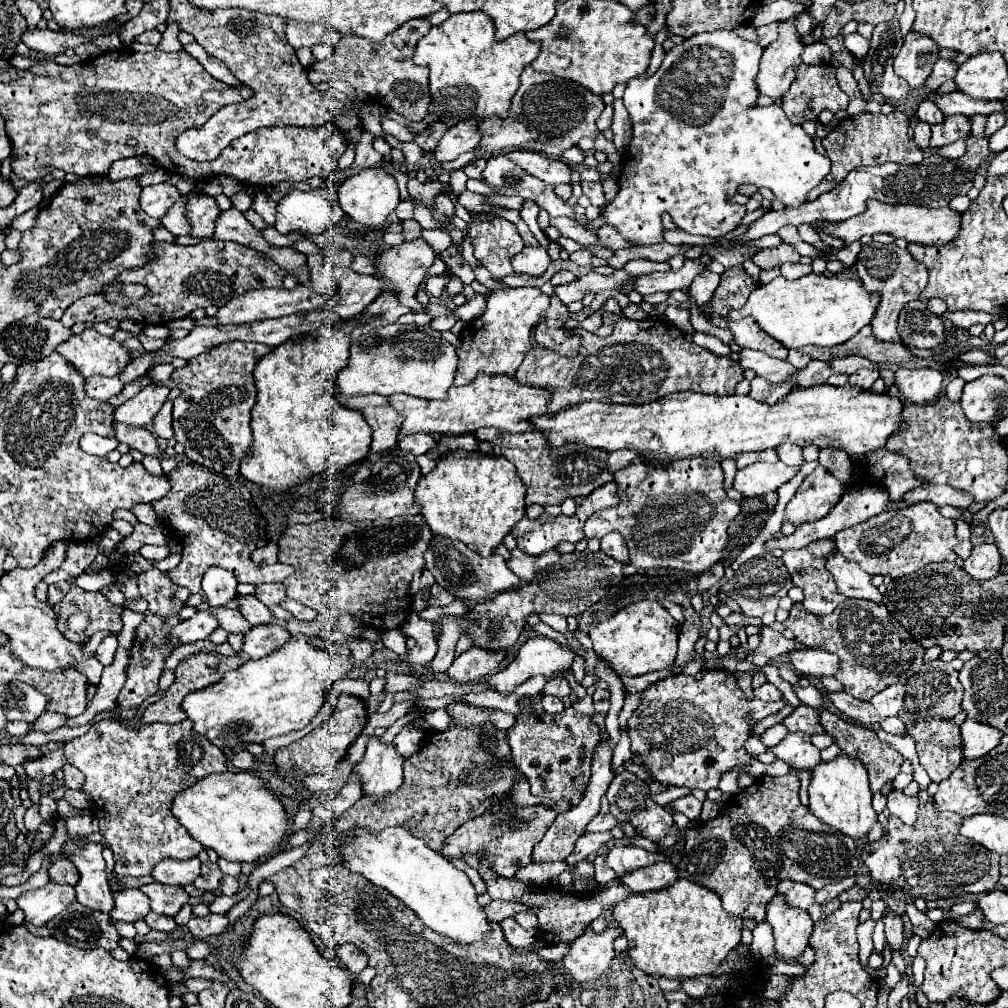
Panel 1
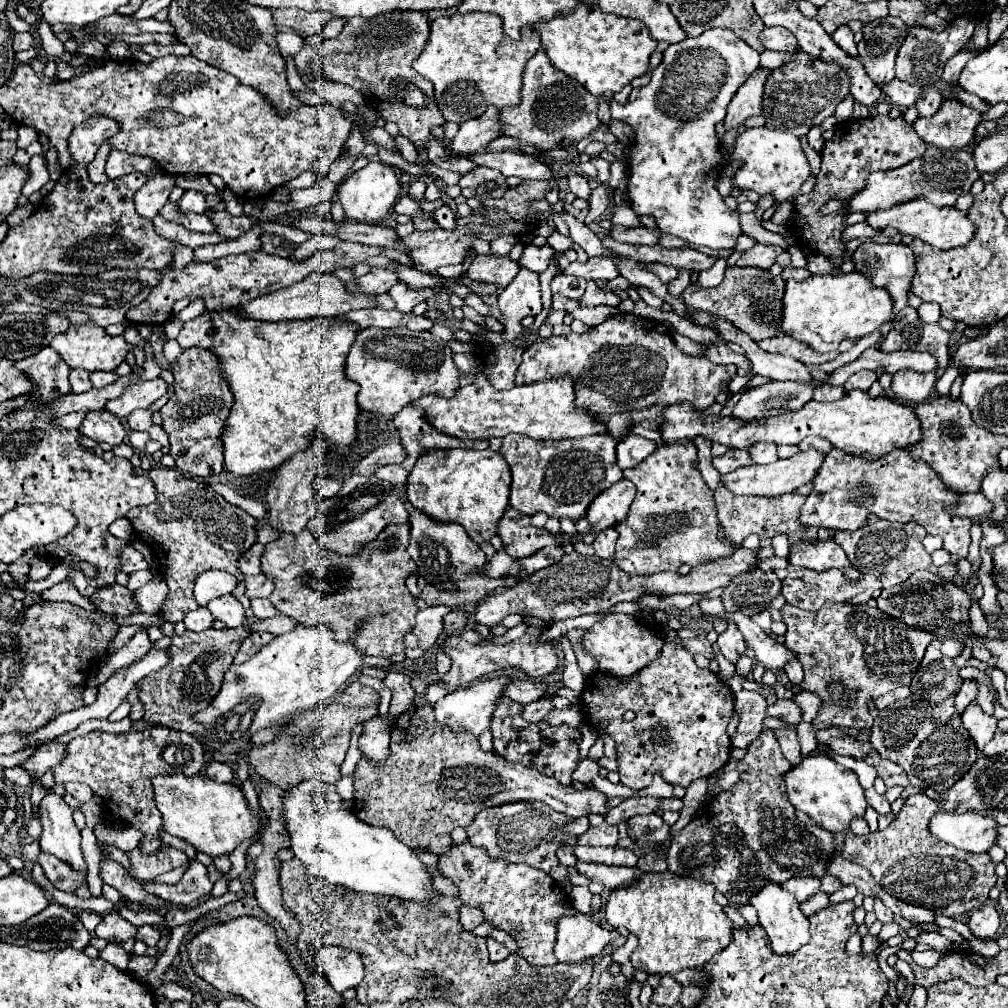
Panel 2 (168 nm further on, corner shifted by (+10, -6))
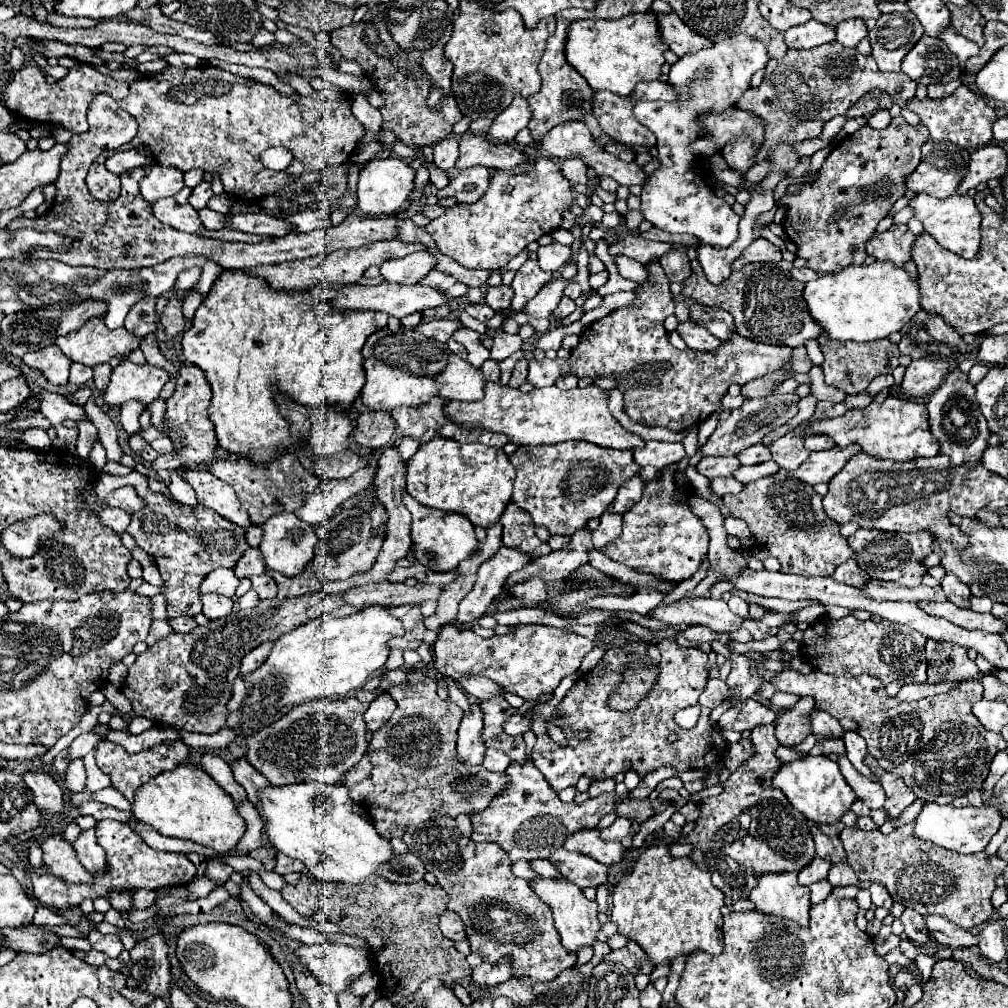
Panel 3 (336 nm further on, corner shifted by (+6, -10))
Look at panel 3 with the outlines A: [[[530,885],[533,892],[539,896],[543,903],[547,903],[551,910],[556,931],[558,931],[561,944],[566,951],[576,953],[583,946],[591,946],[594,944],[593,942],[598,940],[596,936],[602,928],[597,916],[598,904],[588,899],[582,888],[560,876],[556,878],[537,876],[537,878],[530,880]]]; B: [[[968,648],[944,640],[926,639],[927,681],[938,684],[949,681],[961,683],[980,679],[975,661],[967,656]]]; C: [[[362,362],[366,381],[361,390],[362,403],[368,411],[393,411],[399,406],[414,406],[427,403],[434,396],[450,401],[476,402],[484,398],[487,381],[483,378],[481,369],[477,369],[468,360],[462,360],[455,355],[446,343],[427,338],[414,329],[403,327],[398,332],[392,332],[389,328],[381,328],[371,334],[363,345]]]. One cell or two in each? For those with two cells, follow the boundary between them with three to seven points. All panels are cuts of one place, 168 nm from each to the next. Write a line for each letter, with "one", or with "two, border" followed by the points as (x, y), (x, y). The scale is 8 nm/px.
A: one
B: one
C: one

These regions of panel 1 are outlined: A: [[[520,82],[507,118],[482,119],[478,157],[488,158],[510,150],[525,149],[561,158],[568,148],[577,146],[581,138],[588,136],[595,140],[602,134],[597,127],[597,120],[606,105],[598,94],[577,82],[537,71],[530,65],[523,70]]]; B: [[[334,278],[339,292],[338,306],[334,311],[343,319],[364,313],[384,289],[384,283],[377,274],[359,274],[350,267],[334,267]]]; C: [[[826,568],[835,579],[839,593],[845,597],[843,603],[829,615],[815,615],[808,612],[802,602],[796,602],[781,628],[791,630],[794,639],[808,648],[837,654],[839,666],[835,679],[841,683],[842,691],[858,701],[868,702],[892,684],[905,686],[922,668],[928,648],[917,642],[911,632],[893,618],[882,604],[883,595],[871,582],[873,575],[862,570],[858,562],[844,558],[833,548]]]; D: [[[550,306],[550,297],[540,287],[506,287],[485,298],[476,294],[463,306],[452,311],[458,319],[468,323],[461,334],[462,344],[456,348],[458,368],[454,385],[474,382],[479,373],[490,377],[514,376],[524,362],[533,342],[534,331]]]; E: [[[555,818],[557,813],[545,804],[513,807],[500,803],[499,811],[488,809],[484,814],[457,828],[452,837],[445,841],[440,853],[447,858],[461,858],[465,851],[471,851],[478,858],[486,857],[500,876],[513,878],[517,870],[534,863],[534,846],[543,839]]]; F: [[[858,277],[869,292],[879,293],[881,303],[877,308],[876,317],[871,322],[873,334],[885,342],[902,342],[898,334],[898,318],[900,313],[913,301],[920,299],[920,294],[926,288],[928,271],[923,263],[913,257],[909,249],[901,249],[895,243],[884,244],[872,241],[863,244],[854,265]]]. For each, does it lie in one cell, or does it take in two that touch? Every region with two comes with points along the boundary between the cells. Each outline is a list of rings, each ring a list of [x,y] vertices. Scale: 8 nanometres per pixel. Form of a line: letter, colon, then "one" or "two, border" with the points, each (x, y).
A: one
B: one
C: two, border (845, 598), (866, 598), (881, 603)
D: two, border (486, 298), (486, 306), (482, 314), (467, 322)
E: one
F: one

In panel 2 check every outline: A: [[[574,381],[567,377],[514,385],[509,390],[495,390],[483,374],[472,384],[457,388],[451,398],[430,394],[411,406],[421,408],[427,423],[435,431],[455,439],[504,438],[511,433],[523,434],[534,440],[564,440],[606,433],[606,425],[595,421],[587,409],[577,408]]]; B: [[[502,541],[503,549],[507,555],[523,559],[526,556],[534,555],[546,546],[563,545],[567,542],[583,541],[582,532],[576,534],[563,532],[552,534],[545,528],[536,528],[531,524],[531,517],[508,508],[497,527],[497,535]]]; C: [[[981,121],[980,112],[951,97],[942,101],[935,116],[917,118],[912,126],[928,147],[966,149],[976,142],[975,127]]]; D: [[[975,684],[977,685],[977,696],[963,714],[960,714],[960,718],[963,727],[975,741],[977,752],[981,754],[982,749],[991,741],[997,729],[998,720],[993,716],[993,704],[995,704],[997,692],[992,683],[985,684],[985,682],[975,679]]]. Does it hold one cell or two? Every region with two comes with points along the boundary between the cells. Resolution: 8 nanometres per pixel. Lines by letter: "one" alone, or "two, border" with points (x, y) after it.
A: one
B: one
C: one
D: two, border (974, 700), (984, 711), (992, 715)

